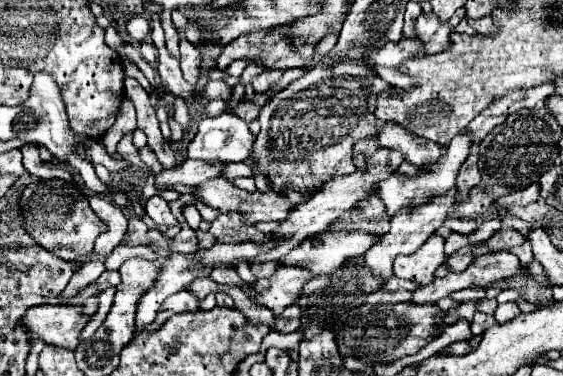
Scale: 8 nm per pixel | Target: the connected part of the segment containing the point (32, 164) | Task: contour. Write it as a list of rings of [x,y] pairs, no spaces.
[[[24,145],[20,151],[24,155],[24,167],[30,175],[36,175],[40,179],[60,179],[74,185],[74,179],[66,169],[62,171],[62,167],[50,167],[40,159],[36,145]]]

